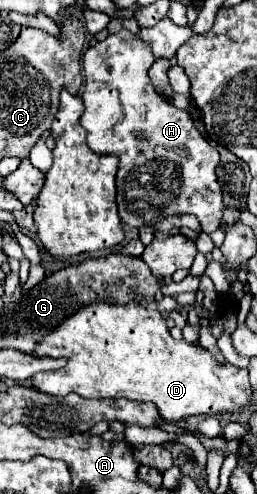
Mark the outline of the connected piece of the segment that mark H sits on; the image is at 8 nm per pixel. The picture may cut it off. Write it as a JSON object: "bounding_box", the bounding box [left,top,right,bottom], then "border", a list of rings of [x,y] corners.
{"bounding_box":[80,31,224,235],"border":[[[120,31],[90,47],[82,57],[86,111],[80,125],[88,131],[92,151],[120,159],[116,201],[122,223],[154,227],[168,215],[192,213],[210,235],[220,229],[224,213],[222,187],[216,177],[220,153],[200,135],[188,111],[174,107],[154,89],[148,77],[152,63],[154,55],[148,43],[130,31]]]}

